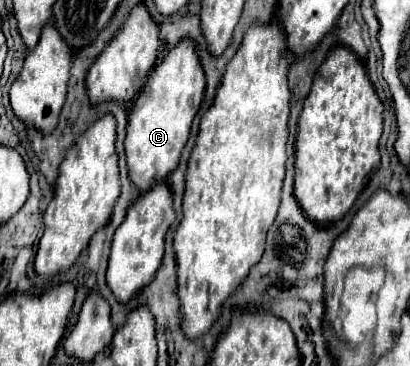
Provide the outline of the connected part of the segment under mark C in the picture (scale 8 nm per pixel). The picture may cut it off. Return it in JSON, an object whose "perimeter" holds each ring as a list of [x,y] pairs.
{"perimeter":[[[183,39],[183,43],[177,43],[175,49],[171,49],[163,57],[163,61],[153,67],[129,109],[129,125],[125,137],[127,169],[131,181],[141,191],[147,191],[159,181],[165,181],[169,173],[177,167],[179,155],[191,131],[193,117],[201,107],[203,91],[205,79],[197,47],[195,43],[187,43],[187,39]]]}

